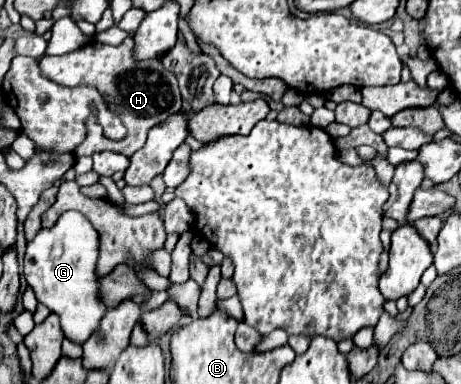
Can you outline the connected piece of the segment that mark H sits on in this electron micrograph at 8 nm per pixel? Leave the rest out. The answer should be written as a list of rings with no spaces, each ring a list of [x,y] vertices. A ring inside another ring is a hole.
[[[127,36],[119,46],[109,46],[109,44],[101,44],[93,40],[85,44],[83,48],[63,54],[63,56],[43,56],[39,60],[39,66],[43,70],[43,76],[51,78],[57,84],[67,87],[95,86],[105,96],[105,102],[109,104],[109,108],[121,116],[127,128],[125,140],[121,142],[107,140],[102,127],[96,123],[94,111],[86,121],[87,135],[81,142],[81,146],[75,150],[75,156],[91,156],[93,152],[99,152],[99,150],[111,150],[111,152],[119,152],[125,156],[133,156],[135,150],[139,150],[145,144],[147,132],[153,126],[165,122],[171,114],[181,110],[181,94],[177,88],[175,74],[165,70],[159,58],[137,62],[133,58],[133,38],[131,36]],[[85,54],[97,54],[97,56],[85,56]],[[85,58],[97,58],[97,60],[85,60]]]

